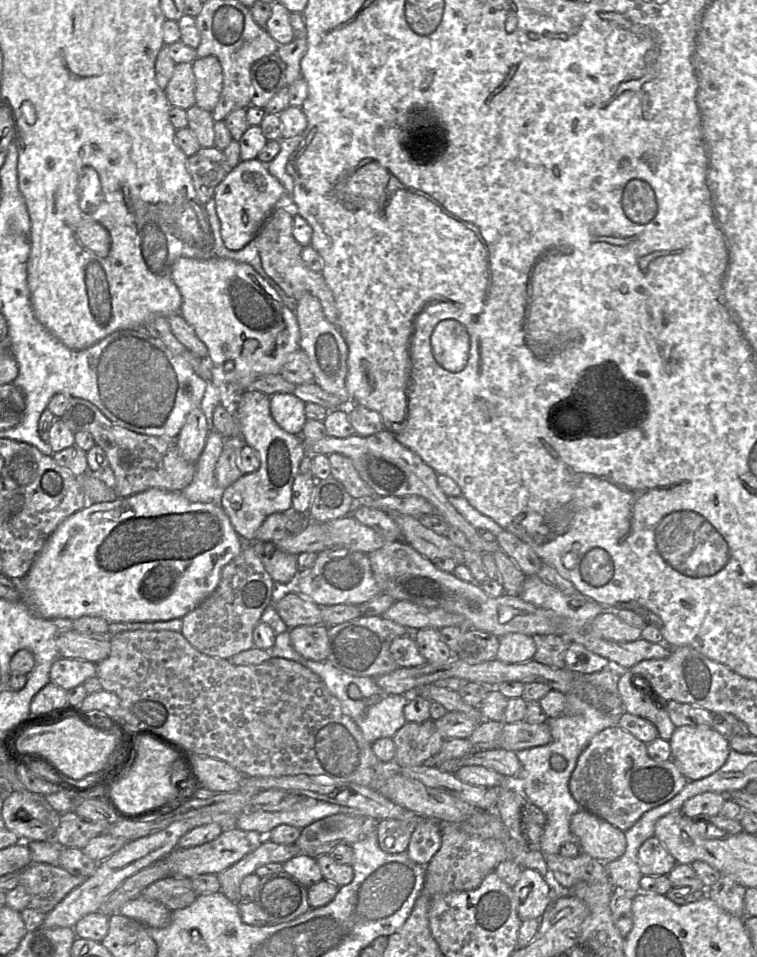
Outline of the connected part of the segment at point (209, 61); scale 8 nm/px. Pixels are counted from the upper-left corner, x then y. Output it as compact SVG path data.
M215 56L196 58L192 62L195 75L195 105L212 112L223 87L223 72Z

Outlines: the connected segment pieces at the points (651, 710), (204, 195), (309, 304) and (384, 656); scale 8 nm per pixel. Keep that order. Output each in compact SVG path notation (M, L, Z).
M621 670L618 681L618 691L626 713L650 721L657 728L659 737L670 741L676 727L668 715L666 702L655 696L645 681L633 682L633 677L630 670Z
M215 146L200 147L198 152L187 157L187 169L197 200L204 206L210 199L214 198L215 188L231 172L226 164L223 151Z
M306 293L297 300L296 318L299 325L299 349L309 358L310 369L314 375L315 384L324 391L338 397L343 408L351 406L351 398L346 389L348 373L348 346L338 328L325 317L319 300Z
M361 616L357 619L328 627L329 661L336 668L356 677L371 677L391 673L399 667L390 653L390 645L397 637L414 635L406 627L382 616Z

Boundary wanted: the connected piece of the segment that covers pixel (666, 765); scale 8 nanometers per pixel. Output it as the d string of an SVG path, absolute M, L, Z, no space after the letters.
M614 726L602 730L591 739L578 757L568 787L581 809L625 832L644 813L676 796L687 782L672 759L653 760L647 753L647 744Z

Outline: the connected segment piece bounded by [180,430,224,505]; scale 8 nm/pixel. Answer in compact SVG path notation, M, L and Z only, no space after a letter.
M211 430L207 436L204 450L196 463L192 482L180 493L190 502L221 505L224 489L216 482L215 468L223 448L223 437Z

